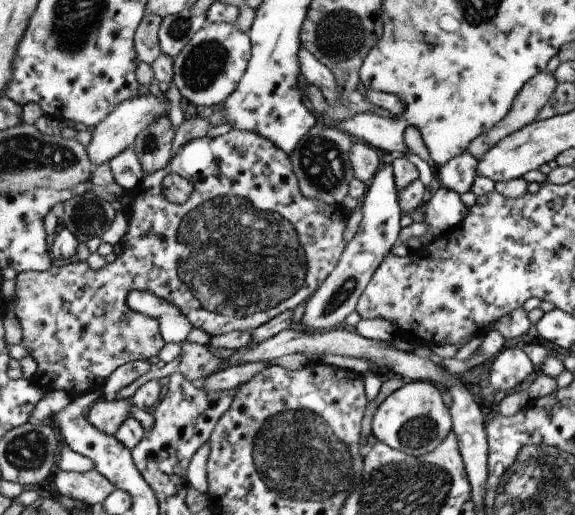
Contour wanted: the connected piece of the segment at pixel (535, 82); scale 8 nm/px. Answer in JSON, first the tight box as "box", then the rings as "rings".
{"box":[465,71,558,160],"rings":[[[540,71],[535,74],[522,88],[520,92],[514,96],[512,104],[506,116],[496,122],[490,130],[482,132],[480,136],[476,136],[468,148],[466,148],[465,153],[470,154],[476,160],[478,160],[482,154],[486,154],[492,146],[496,146],[502,138],[510,136],[513,132],[516,132],[519,128],[530,124],[532,121],[536,120],[538,112],[554,89],[558,82],[554,80],[552,76],[553,72]]]}

